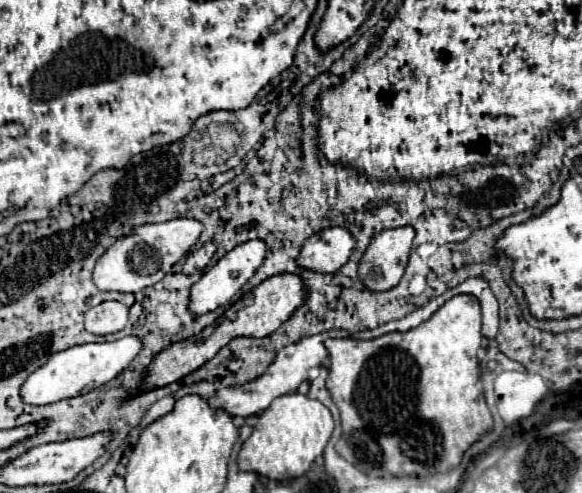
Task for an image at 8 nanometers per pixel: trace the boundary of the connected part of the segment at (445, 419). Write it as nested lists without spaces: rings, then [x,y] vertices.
[[[456,295],[428,321],[406,333],[386,333],[370,341],[328,339],[330,369],[326,389],[342,417],[342,437],[336,443],[338,455],[372,477],[384,477],[382,471],[388,471],[384,463],[400,453],[430,467],[430,473],[446,473],[458,467],[464,451],[492,429],[492,415],[484,397],[480,397],[480,363],[476,357],[482,343],[480,321],[478,299],[474,295]]]

